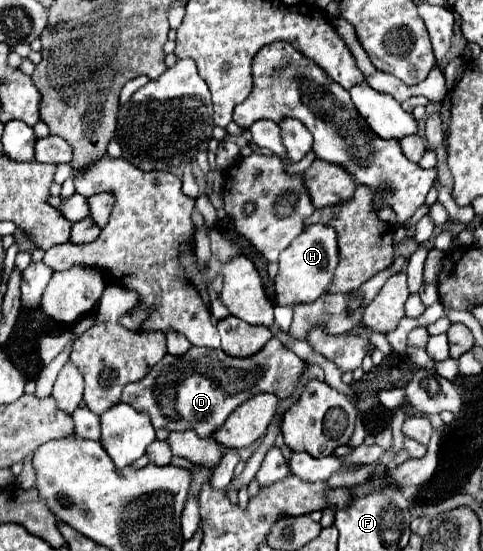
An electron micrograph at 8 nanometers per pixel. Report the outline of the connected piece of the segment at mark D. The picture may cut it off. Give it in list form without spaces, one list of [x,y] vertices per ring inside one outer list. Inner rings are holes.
[[[270,339],[262,351],[252,357],[228,357],[220,349],[192,347],[182,357],[164,355],[160,363],[152,367],[148,377],[124,387],[122,401],[148,413],[154,429],[168,427],[170,431],[192,429],[200,437],[212,437],[212,433],[226,421],[226,417],[246,399],[256,393],[274,393],[278,399],[286,399],[296,387],[306,361],[294,351],[284,349],[278,339]],[[174,401],[174,407],[170,407]]]

